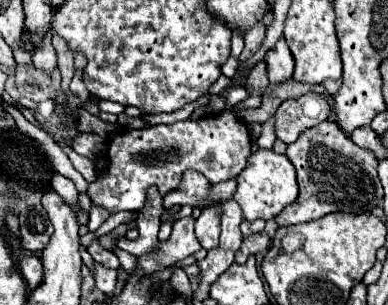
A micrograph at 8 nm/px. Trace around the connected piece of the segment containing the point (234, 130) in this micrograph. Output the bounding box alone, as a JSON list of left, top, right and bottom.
[87,111,251,213]

